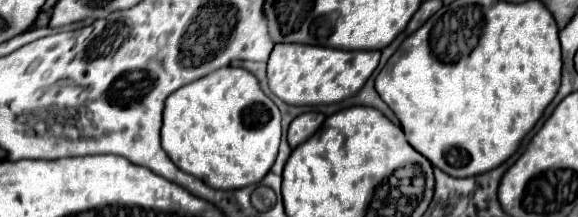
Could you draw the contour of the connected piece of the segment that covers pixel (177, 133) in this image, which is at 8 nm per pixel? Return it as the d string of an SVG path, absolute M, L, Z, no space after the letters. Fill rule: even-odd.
M224 67L174 91L164 105L162 147L168 157L188 175L202 179L214 189L242 189L256 185L274 165L280 145L280 111L262 93L258 79L240 67Z

